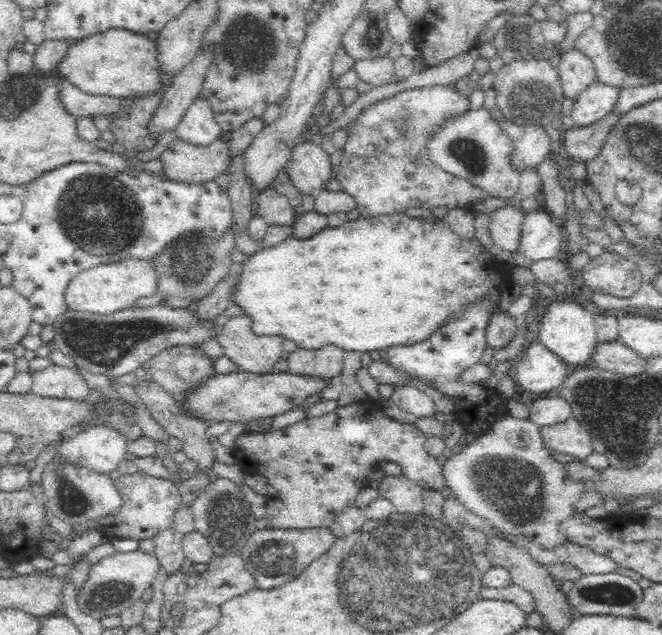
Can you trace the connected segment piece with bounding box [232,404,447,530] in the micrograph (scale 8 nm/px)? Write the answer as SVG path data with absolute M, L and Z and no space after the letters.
M348 404L318 417L306 417L280 429L239 434L235 439L232 455L243 473L260 474L268 481L270 488L264 496L264 518L268 529L329 528L343 508L355 505L360 490L368 486L368 474L383 461L400 464L402 474L423 489L441 492L446 488L443 467L438 464L436 457L426 452L427 438L428 435L417 429L413 423L398 421L379 409L374 410L373 416L369 418L358 405Z

